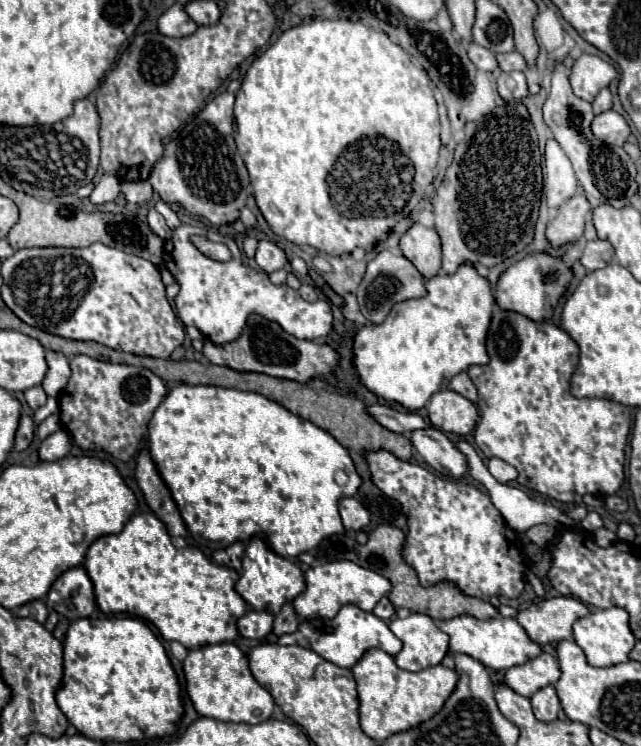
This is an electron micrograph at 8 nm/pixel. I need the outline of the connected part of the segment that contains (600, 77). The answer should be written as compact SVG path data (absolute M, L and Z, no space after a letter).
M583 53L571 65L571 87L575 95L585 101L593 101L599 89L607 87L617 77L617 71L611 63L603 61L601 57Z

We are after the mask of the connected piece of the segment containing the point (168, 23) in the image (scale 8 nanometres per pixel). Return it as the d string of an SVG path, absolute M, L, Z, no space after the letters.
M175 3L171 9L167 9L161 15L157 27L167 37L187 37L197 31L197 23L191 21L191 17L183 11L181 3Z

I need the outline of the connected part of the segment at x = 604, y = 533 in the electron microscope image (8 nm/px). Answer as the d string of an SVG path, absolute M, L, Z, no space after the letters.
M603 527L603 529L593 531L593 539L595 539L595 543L599 543L599 547L609 547L617 539L617 535L613 531L609 531L609 529Z

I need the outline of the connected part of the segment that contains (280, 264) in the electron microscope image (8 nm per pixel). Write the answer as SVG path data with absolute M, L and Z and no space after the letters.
M259 241L257 253L255 253L255 261L265 273L273 273L273 271L283 269L287 265L287 255L275 243Z

